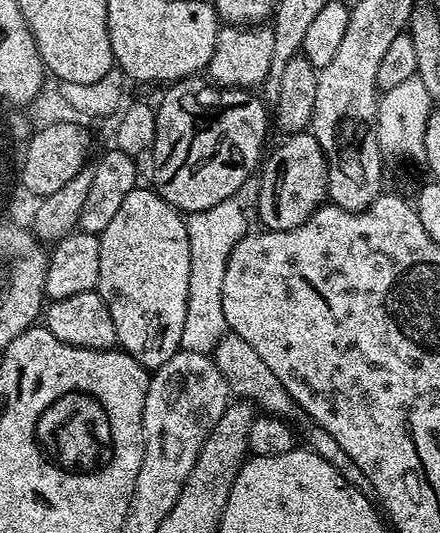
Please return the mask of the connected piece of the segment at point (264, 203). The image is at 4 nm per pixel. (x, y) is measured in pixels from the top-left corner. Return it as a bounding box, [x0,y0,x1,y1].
[256,130,326,230]

